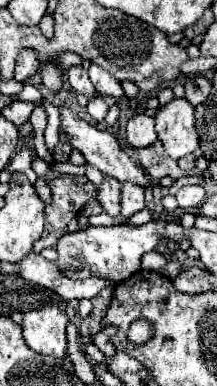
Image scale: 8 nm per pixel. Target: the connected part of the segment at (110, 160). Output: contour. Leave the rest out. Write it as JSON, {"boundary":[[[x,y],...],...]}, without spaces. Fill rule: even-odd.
{"boundary":[[[59,106],[59,112],[61,112],[61,126],[59,126],[59,132],[65,134],[67,138],[67,144],[75,150],[79,150],[87,162],[91,162],[93,166],[97,166],[101,170],[101,174],[109,174],[113,178],[117,178],[119,182],[123,180],[129,180],[129,182],[135,182],[135,184],[141,184],[141,186],[149,186],[153,184],[145,172],[141,168],[137,168],[137,164],[133,164],[129,160],[129,156],[123,152],[123,148],[119,146],[119,142],[115,140],[113,134],[109,134],[107,130],[99,130],[97,126],[81,120],[69,106]]]}

